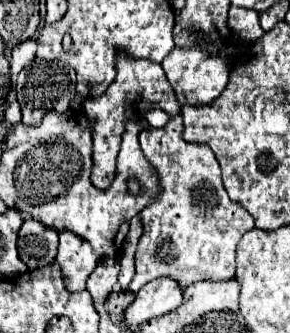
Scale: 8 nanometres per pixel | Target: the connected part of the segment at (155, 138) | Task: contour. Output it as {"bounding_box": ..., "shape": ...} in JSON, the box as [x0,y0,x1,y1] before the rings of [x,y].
{"bounding_box":[131,115,253,293],"shape":[[[175,115],[169,119],[169,123],[161,129],[147,127],[139,133],[139,143],[149,159],[149,163],[155,167],[159,177],[159,193],[151,199],[151,203],[139,213],[143,219],[143,235],[137,245],[135,253],[135,277],[131,281],[131,291],[137,293],[145,283],[159,279],[159,277],[171,277],[179,281],[183,287],[203,281],[203,279],[231,279],[235,275],[235,247],[239,239],[253,229],[253,217],[247,213],[239,203],[233,203],[221,183],[221,169],[215,159],[215,153],[211,147],[203,143],[187,143],[183,139],[183,123],[181,115]]]}

